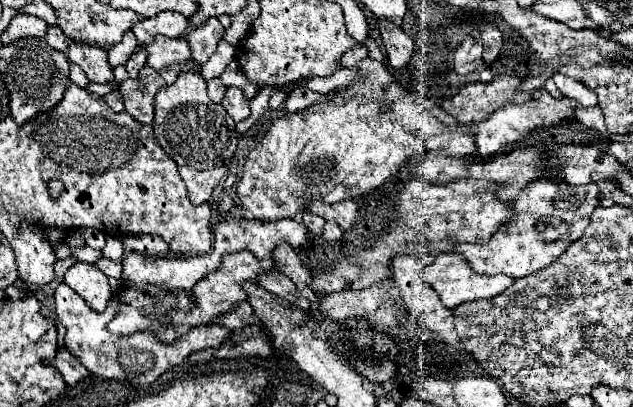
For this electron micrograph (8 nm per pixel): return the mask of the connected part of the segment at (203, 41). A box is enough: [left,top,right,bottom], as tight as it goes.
[185,17,225,65]

